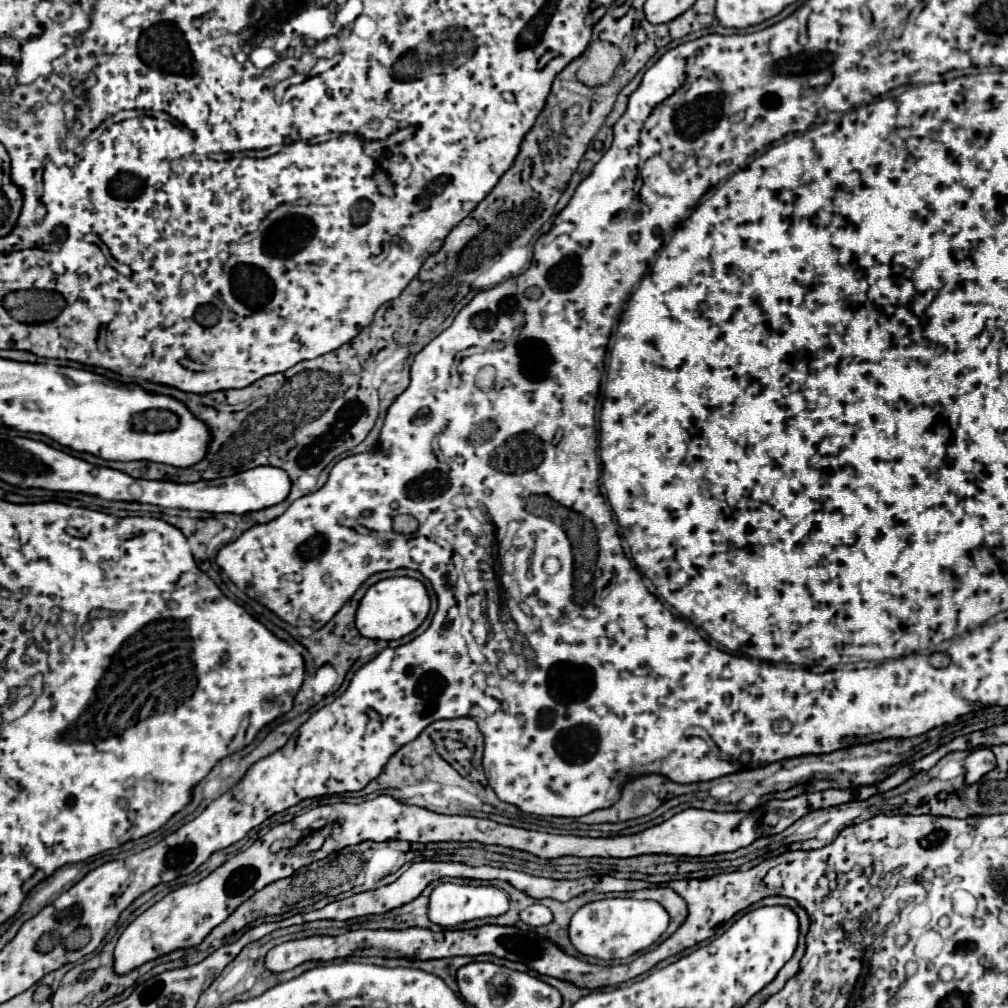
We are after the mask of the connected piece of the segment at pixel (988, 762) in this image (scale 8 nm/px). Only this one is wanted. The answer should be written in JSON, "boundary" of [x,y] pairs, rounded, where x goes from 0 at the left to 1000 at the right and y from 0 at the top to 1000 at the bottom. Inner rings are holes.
{"boundary":[[[967,743],[967,745],[963,745],[955,755],[957,779],[969,777],[969,773],[973,773],[985,761],[987,761],[987,749],[983,747],[983,743]]]}

